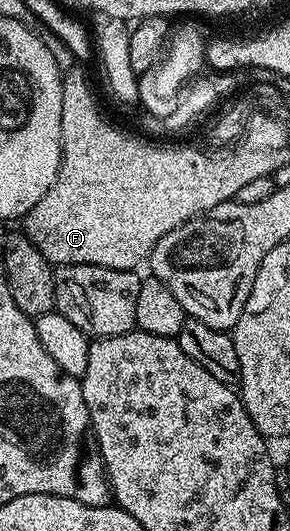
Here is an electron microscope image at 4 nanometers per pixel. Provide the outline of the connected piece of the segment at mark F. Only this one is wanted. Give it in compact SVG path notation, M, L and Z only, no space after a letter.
M75 67L63 74L62 159L56 181L22 219L22 232L53 266L97 265L135 270L140 267L136 265L147 262L162 235L174 231L174 227L191 217L218 207L218 203L233 200L242 186L234 179L235 172L224 173L224 157L206 157L204 151L186 149L182 143L144 142L140 137L115 129L100 114L96 97L80 69L83 68Z

